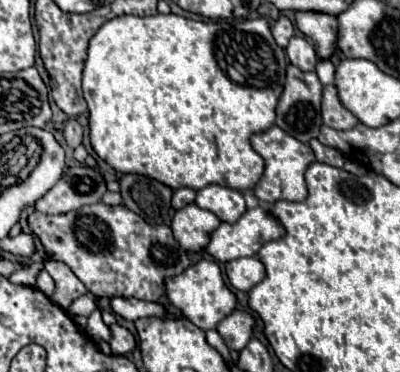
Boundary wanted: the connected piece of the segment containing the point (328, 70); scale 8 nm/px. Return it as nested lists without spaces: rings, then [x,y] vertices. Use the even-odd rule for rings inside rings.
[[[326,59],[326,61],[320,61],[316,65],[316,73],[320,77],[320,81],[326,85],[326,83],[332,83],[334,81],[334,65]]]

